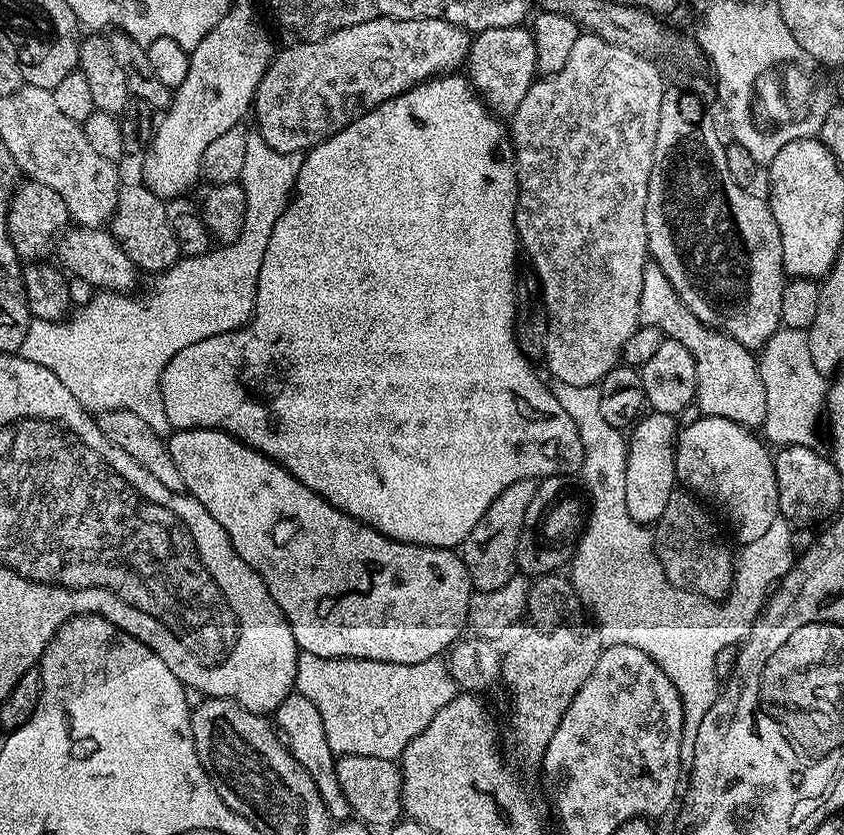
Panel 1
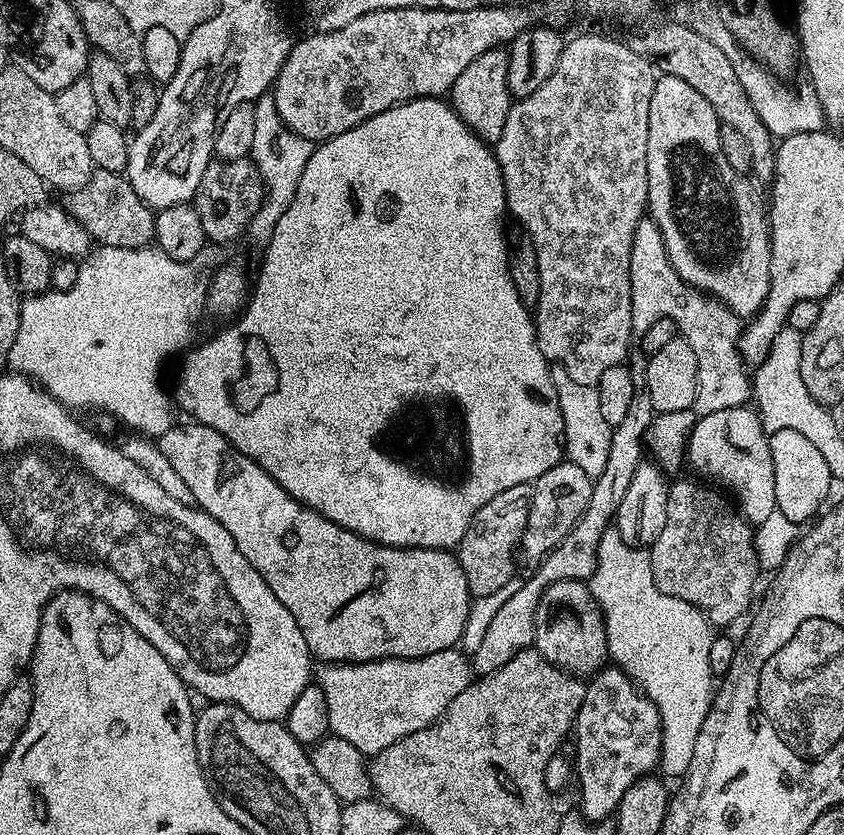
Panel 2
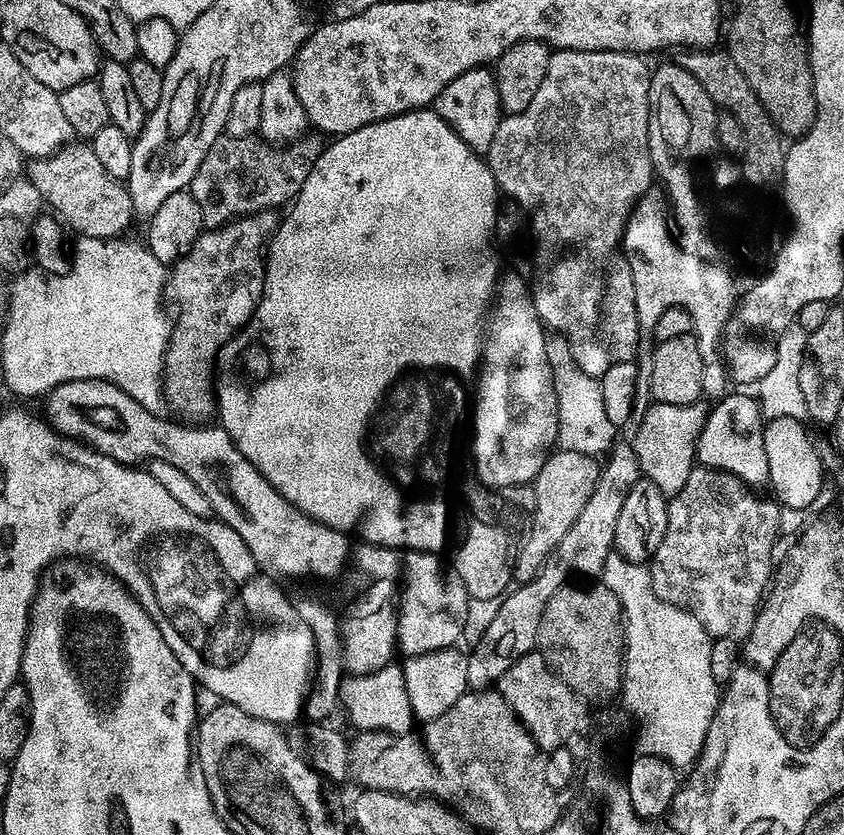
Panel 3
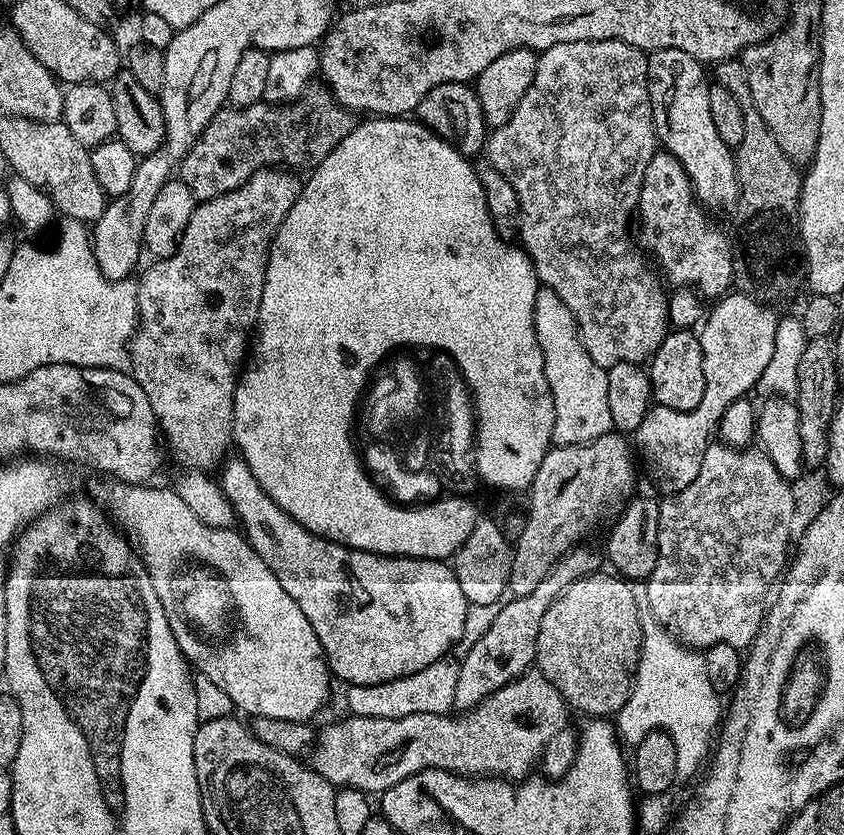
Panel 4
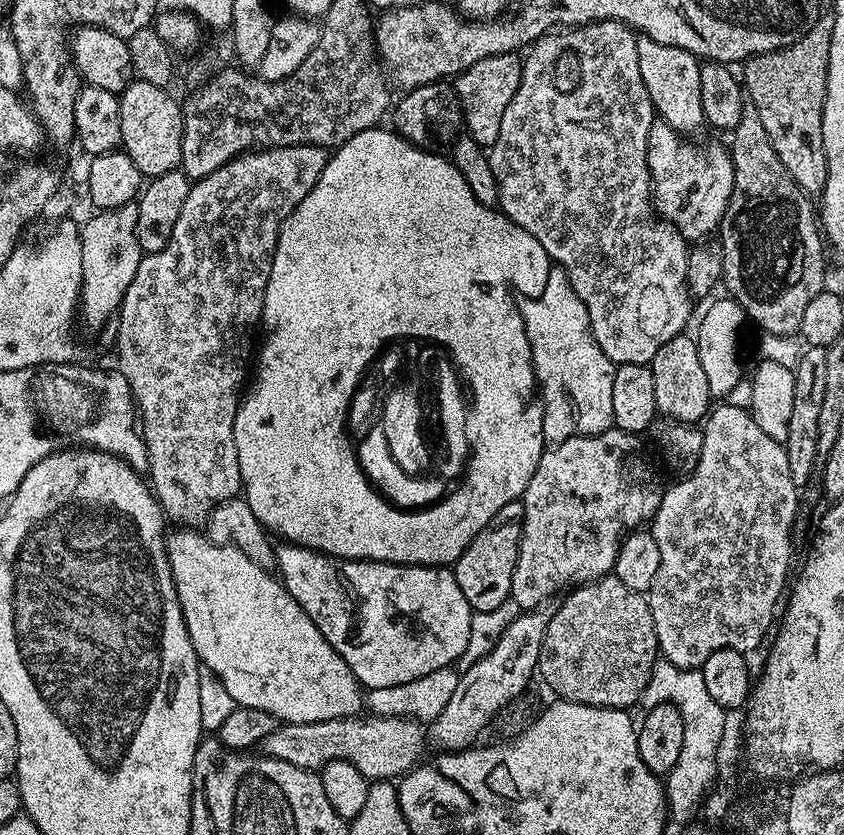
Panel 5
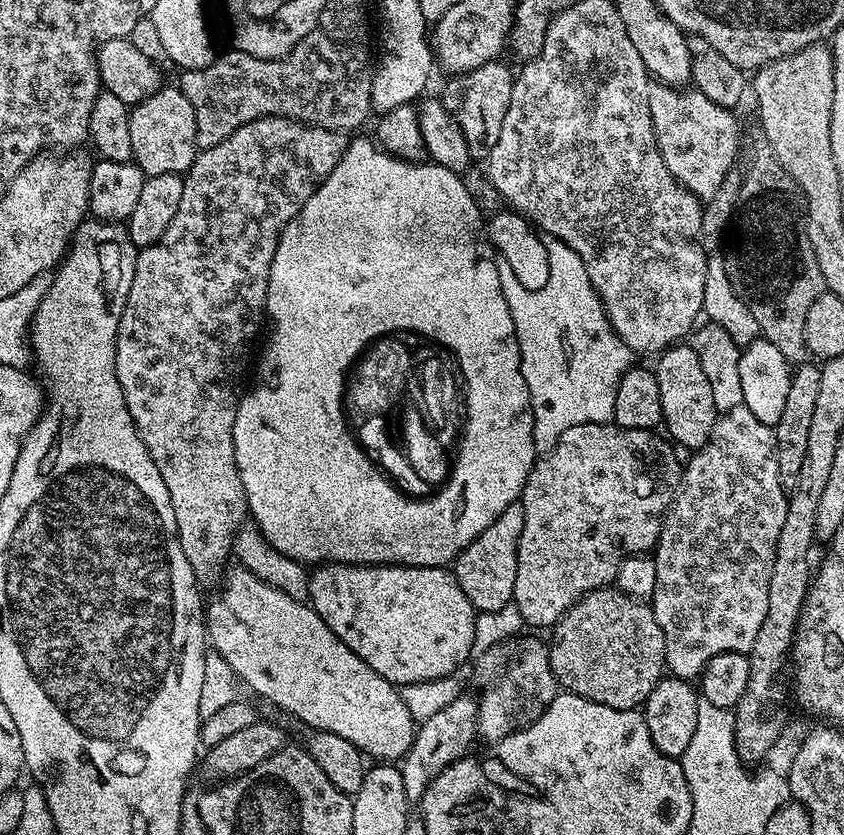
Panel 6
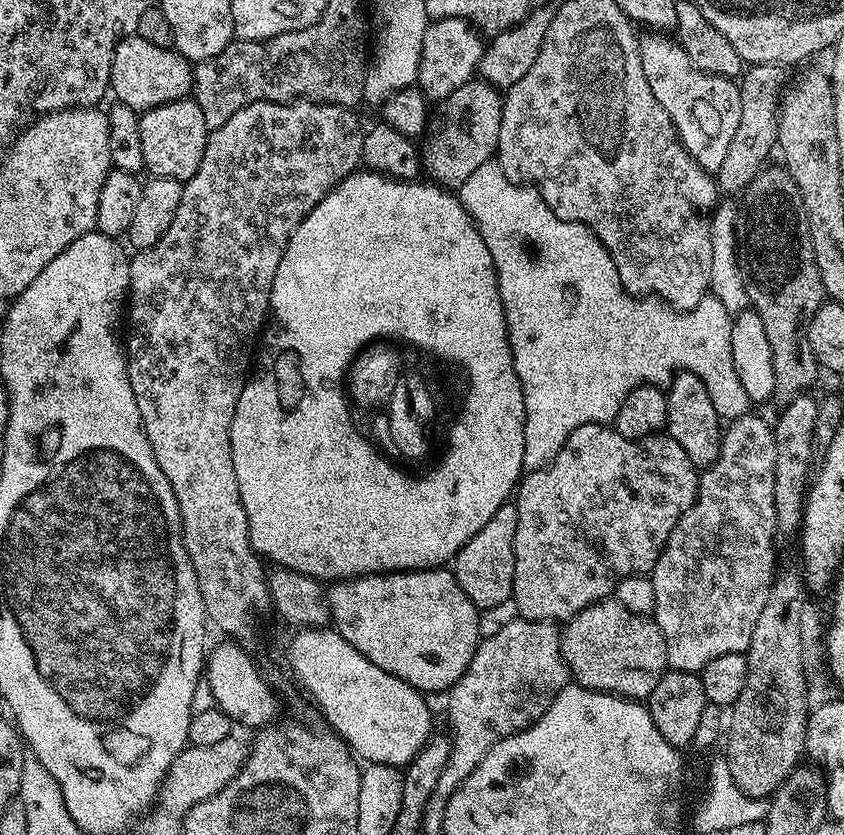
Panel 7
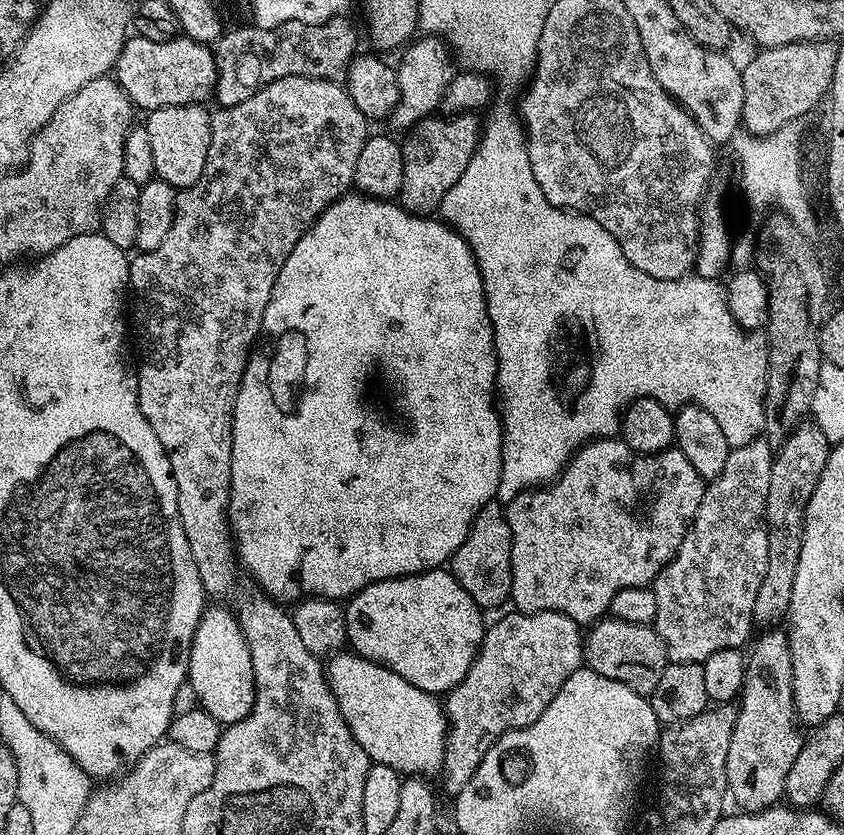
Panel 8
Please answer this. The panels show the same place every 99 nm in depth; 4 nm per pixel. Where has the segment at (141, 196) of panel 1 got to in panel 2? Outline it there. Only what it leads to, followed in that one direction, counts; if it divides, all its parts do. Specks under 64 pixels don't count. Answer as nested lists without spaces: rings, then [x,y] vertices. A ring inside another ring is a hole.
[[[93,171],[92,179],[83,188],[67,193],[66,211],[92,235],[100,246],[147,248],[156,239],[156,218],[153,209],[134,194],[134,186],[121,173]]]

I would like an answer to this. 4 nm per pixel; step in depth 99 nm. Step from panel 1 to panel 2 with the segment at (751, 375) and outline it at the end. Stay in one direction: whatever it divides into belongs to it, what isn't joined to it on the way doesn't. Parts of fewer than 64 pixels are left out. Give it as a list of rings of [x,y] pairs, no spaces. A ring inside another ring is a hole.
[[[650,218],[638,222],[634,242],[630,242],[630,282],[633,337],[644,336],[646,330],[658,322],[658,318],[670,318],[676,324],[679,335],[690,342],[690,350],[694,350],[698,358],[695,415],[701,417],[714,414],[714,410],[745,407],[753,395],[753,381],[740,357],[741,317],[716,296],[692,287],[677,274],[668,257],[662,234]]]

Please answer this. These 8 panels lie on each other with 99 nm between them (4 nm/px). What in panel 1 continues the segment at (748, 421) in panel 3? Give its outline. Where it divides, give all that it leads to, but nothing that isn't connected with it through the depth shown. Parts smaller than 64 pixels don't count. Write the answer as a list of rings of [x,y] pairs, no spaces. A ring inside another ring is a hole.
[[[701,415],[679,429],[675,443],[677,481],[701,501],[712,503],[728,519],[741,545],[762,538],[780,516],[776,462],[756,435],[730,418]]]

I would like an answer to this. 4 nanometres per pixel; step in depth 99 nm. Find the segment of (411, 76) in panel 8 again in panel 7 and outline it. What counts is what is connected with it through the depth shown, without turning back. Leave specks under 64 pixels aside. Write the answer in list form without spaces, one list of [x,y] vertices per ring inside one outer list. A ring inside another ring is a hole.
[[[460,16],[432,20],[426,30],[426,38],[422,38],[422,58],[416,75],[419,91],[429,101],[439,102],[454,94],[458,86],[473,79],[484,57],[486,40],[484,42],[483,39],[485,37],[472,24]]]

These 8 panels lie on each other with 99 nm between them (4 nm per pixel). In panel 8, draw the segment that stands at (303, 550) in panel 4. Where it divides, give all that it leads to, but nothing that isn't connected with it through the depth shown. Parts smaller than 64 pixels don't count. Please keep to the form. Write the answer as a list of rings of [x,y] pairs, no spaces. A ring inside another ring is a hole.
[[[451,571],[399,576],[396,580],[374,582],[347,601],[347,643],[357,656],[394,670],[410,686],[418,686],[423,692],[447,694],[466,678],[484,641],[486,629],[481,611]]]

